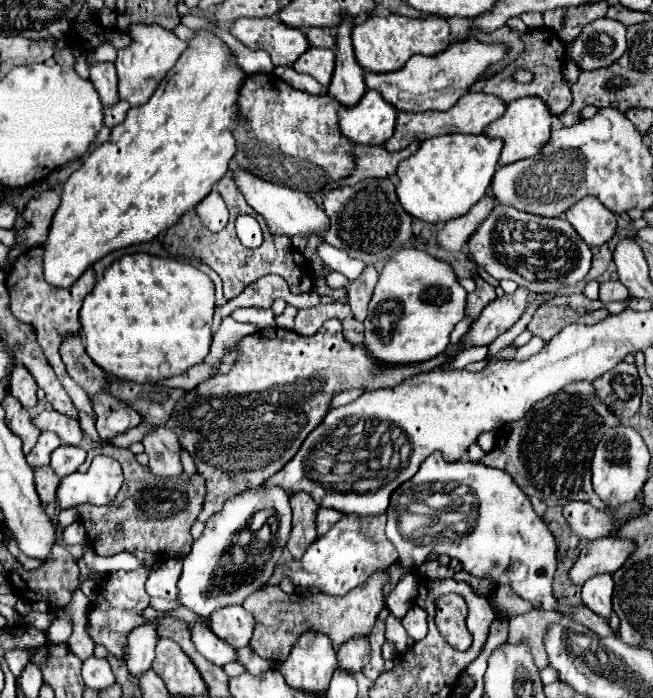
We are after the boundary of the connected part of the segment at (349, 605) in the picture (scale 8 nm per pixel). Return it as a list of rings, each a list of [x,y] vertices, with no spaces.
[[[388,569],[376,571],[364,585],[352,589],[344,597],[328,597],[326,593],[312,593],[310,597],[302,595],[286,595],[276,585],[268,585],[256,593],[252,593],[242,607],[256,617],[256,629],[250,639],[250,649],[258,653],[262,659],[282,663],[290,655],[292,645],[296,643],[298,635],[306,629],[314,629],[320,633],[326,633],[334,647],[340,647],[344,641],[368,635],[372,631],[372,625],[376,623],[378,613],[384,609],[384,581],[388,581]]]

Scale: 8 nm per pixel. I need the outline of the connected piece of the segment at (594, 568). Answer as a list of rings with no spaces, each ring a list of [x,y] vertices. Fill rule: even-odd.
[[[614,535],[590,541],[570,569],[570,579],[576,585],[584,585],[592,575],[616,573],[616,569],[628,561],[628,553],[632,553],[632,541],[620,541],[620,537]]]

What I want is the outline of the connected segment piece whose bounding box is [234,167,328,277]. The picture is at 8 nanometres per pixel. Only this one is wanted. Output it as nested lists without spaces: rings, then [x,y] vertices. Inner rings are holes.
[[[240,167],[234,169],[234,177],[236,177],[236,183],[238,183],[240,191],[244,193],[248,205],[266,219],[266,225],[268,225],[270,233],[284,233],[290,239],[292,237],[304,237],[308,241],[302,255],[310,261],[314,271],[320,271],[316,277],[324,277],[326,263],[318,255],[318,245],[324,243],[324,233],[328,231],[328,215],[324,213],[324,209],[318,207],[308,193],[290,189],[286,185],[272,185],[272,183],[260,179],[260,177],[254,177],[252,173],[248,173]]]

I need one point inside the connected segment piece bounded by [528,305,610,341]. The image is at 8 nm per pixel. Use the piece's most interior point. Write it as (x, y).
(547, 321)

